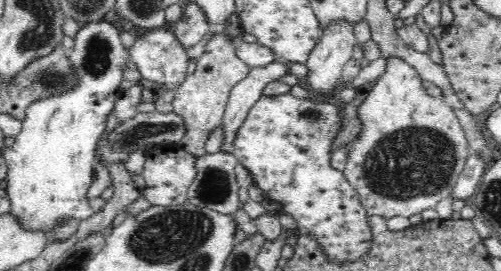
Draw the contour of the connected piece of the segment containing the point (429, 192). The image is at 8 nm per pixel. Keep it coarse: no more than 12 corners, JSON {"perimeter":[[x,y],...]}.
{"perimeter":[[401,58],[355,107],[343,178],[366,216],[451,194],[471,153]]}

